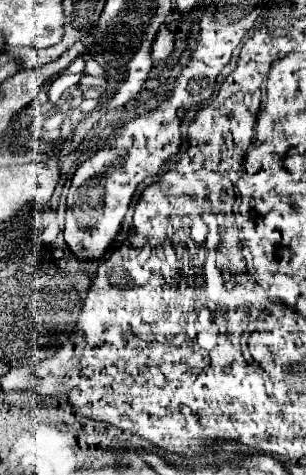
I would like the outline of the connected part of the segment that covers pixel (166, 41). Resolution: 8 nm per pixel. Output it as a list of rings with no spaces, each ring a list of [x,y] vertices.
[[[163,24],[161,30],[157,32],[157,38],[155,38],[155,42],[153,42],[153,50],[151,50],[153,66],[167,64],[169,56],[173,54],[173,48],[175,48],[175,34],[169,30],[167,24]]]

